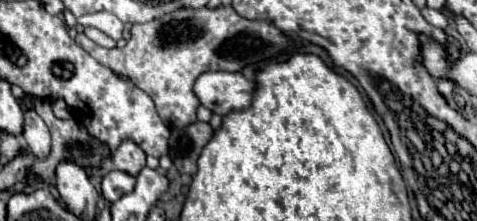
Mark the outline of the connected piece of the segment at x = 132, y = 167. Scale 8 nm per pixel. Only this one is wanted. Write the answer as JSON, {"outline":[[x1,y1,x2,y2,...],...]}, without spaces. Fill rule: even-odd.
{"outline":[[124,140,116,148,112,160,114,160,114,164,116,164,118,170,128,172,132,176,136,176,146,166,146,154,144,154,144,150,136,142,132,142,132,140]]}

